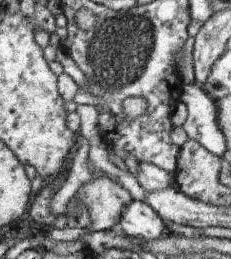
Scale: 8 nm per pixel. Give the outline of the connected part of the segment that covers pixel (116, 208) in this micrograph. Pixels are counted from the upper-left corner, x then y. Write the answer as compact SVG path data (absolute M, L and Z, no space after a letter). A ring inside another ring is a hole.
M108 176L84 183L75 196L90 212L90 226L84 228L87 235L115 228L122 216L122 208L133 200L128 190Z

